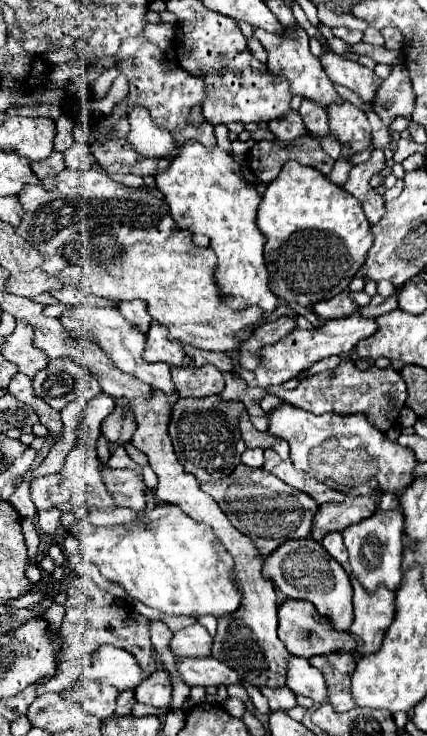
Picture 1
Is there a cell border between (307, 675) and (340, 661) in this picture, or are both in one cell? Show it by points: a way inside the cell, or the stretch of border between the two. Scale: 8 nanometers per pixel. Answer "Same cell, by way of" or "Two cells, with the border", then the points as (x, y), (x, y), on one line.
Two cells, with the border (308, 660), (308, 663), (312, 667), (316, 667), (324, 676), (329, 691), (329, 702)

